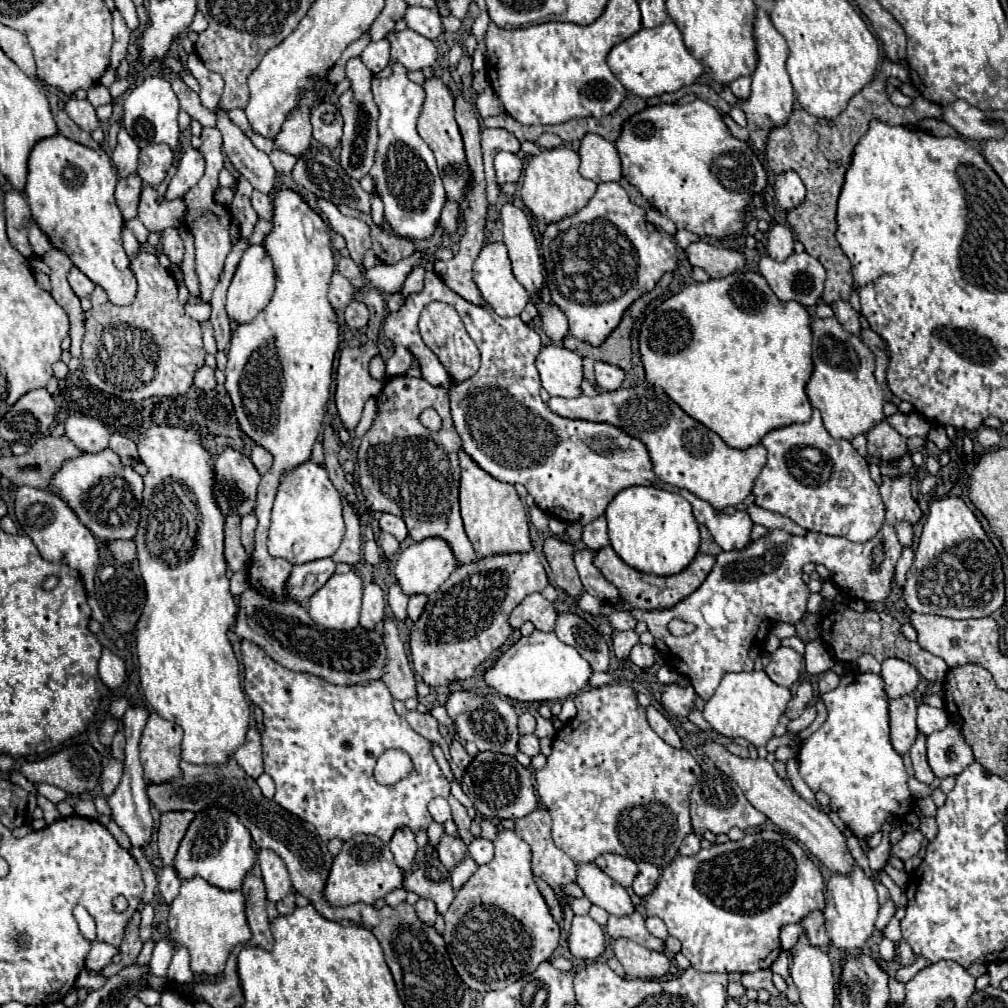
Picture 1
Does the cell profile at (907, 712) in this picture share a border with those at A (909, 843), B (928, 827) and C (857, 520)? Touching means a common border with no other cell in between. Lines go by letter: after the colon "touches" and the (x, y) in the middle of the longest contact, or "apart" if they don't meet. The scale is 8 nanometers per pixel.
A: apart
B: apart
C: apart

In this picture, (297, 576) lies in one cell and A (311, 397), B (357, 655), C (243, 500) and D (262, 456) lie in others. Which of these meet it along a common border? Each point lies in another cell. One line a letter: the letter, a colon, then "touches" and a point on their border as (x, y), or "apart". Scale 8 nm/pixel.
A: touches (285, 584)
B: touches (297, 602)
C: apart
D: apart

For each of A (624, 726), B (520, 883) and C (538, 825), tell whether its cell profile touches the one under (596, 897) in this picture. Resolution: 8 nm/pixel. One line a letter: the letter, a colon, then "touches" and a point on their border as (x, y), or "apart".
A: touches (584, 862)
B: apart
C: touches (575, 871)

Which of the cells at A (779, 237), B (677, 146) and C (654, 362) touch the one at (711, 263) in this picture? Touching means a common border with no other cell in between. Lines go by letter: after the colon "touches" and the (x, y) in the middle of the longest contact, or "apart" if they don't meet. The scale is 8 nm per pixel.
A: apart
B: touches (709, 238)
C: touches (725, 276)

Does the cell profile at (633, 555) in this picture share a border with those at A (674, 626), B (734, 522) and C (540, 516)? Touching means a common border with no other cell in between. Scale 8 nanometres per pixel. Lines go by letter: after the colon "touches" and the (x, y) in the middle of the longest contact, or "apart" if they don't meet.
A: apart
B: touches (687, 501)
C: apart

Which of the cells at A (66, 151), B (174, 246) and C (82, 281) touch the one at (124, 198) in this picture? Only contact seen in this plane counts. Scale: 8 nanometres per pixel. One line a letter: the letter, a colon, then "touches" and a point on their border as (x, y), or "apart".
A: touches (117, 202)
B: apart
C: apart

